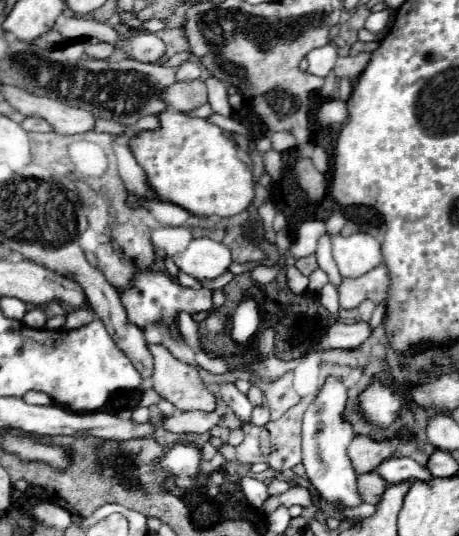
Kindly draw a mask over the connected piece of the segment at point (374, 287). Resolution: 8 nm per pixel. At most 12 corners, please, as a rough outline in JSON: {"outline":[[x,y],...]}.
{"outline":[[377,266],[337,286],[339,306],[351,310],[367,298],[383,302],[387,268]]}

